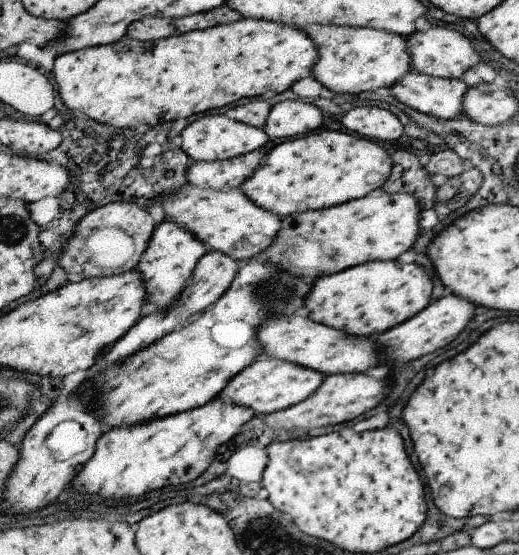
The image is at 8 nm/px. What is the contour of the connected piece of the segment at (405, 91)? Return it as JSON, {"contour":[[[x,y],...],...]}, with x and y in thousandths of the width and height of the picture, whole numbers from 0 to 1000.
{"contour":[[[794,126],[748,160],[784,193],[863,216],[890,209],[890,178],[900,159],[890,142],[834,139]]]}

